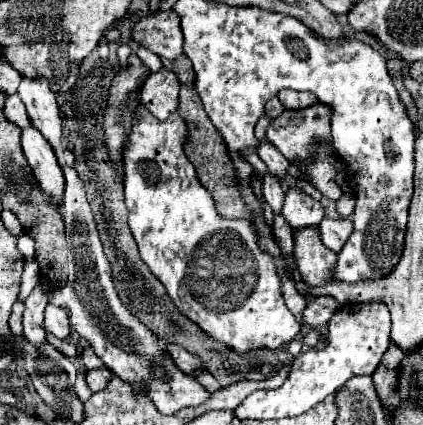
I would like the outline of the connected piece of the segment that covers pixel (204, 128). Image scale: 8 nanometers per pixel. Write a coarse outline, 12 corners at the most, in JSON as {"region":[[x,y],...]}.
{"region":[[186,57],[164,67],[180,79],[186,157],[226,219],[248,219],[226,145],[194,89]]}

